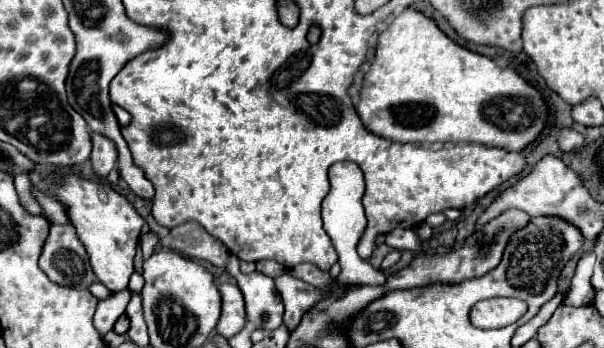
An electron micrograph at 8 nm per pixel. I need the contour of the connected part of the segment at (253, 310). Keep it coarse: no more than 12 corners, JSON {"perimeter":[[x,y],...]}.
{"perimeter":[[240,260],[226,270],[244,294],[248,322],[272,332],[284,306],[274,280],[242,274]]}

